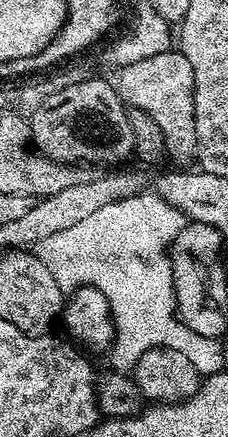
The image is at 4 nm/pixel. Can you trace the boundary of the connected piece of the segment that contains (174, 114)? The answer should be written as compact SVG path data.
M173 49L166 53L158 53L154 57L145 57L143 61L134 61L134 65L126 65L115 72L114 86L121 99L128 107L142 109L142 113L147 113L158 129L162 129L162 137L166 141L168 150L167 158L173 159L173 164L188 165L196 159L196 146L198 145L198 133L196 132L196 122L194 121L194 69L190 69L190 61L179 49Z

